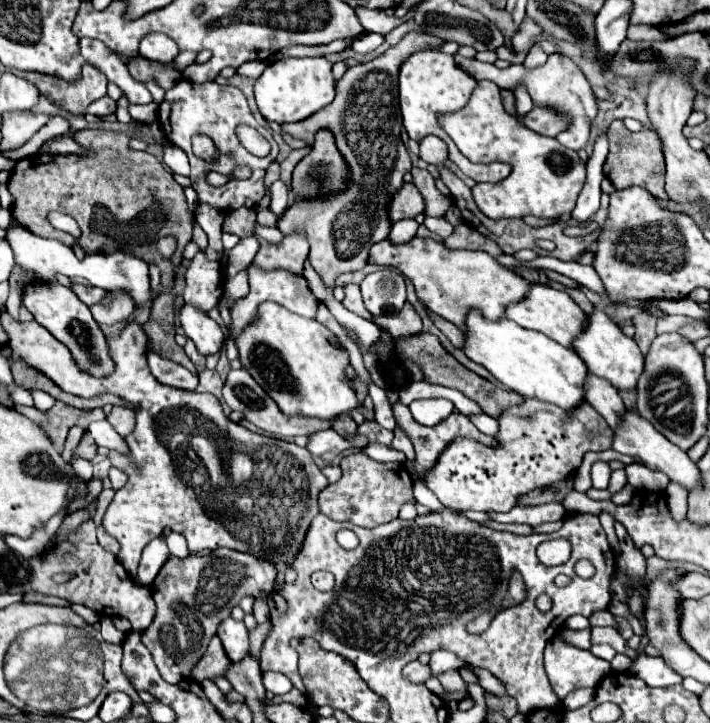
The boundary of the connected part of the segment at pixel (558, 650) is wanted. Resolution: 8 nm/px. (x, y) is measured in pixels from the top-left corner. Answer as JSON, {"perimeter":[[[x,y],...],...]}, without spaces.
{"perimeter":[[[553,638],[545,650],[545,672],[557,698],[563,700],[571,690],[599,684],[611,672],[611,666],[589,650],[579,650]]]}

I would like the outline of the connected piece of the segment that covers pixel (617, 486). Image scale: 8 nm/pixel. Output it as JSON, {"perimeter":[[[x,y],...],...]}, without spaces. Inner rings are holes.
{"perimeter":[[[615,470],[613,474],[611,474],[611,480],[609,480],[609,486],[607,486],[607,490],[611,492],[611,494],[617,494],[623,486],[627,484],[627,478],[625,478],[625,470]]]}

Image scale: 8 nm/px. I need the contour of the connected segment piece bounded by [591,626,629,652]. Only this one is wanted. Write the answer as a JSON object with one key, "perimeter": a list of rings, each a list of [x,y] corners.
{"perimeter":[[[607,626],[607,628],[591,628],[591,642],[593,644],[609,644],[609,646],[613,646],[617,652],[619,650],[629,650],[629,646],[627,646],[627,642],[621,638],[621,634],[615,630],[615,628],[611,628],[611,626]]]}

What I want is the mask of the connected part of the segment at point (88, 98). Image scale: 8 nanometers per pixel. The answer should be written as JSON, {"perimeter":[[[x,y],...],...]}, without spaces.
{"perimeter":[[[87,64],[87,78],[81,78],[79,82],[65,82],[61,78],[55,76],[47,76],[47,74],[39,74],[39,72],[21,72],[15,70],[15,76],[21,76],[29,82],[33,82],[39,92],[55,106],[59,106],[61,110],[73,114],[73,116],[85,116],[87,114],[87,106],[97,100],[103,98],[107,94],[107,78],[103,72],[99,72],[97,68],[93,68],[91,64]]]}

